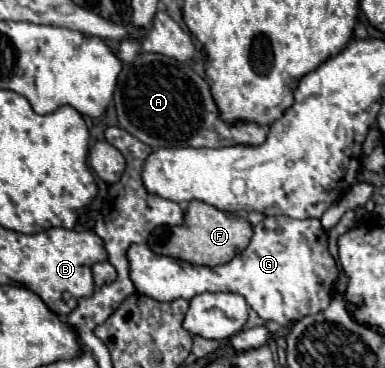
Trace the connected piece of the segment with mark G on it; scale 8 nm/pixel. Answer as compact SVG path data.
M265 217L255 225L253 241L245 247L245 251L237 253L229 263L215 267L191 265L179 259L171 259L165 255L155 255L147 245L131 245L127 251L131 263L131 281L141 295L149 295L157 301L173 301L173 299L193 299L205 291L231 291L245 297L247 305L265 321L275 321L279 325L297 323L305 315L315 315L323 311L331 303L331 287L337 281L337 265L327 249L327 231L321 227L319 219L289 219L289 217Z

